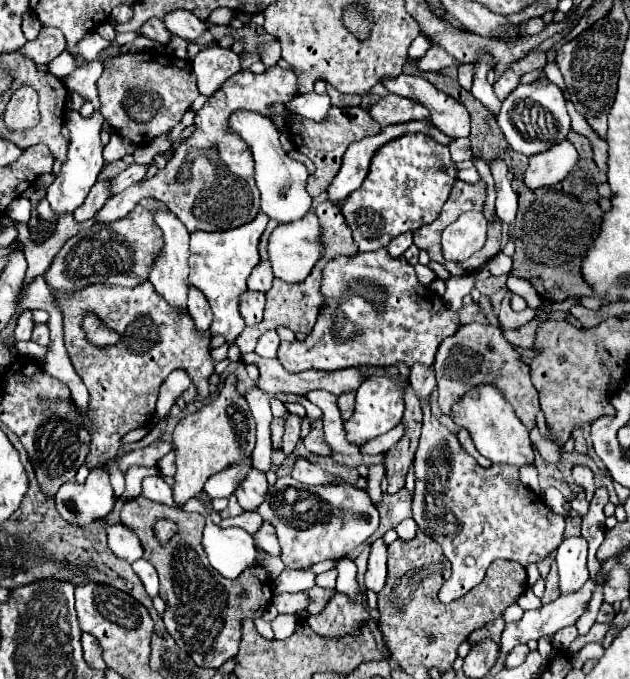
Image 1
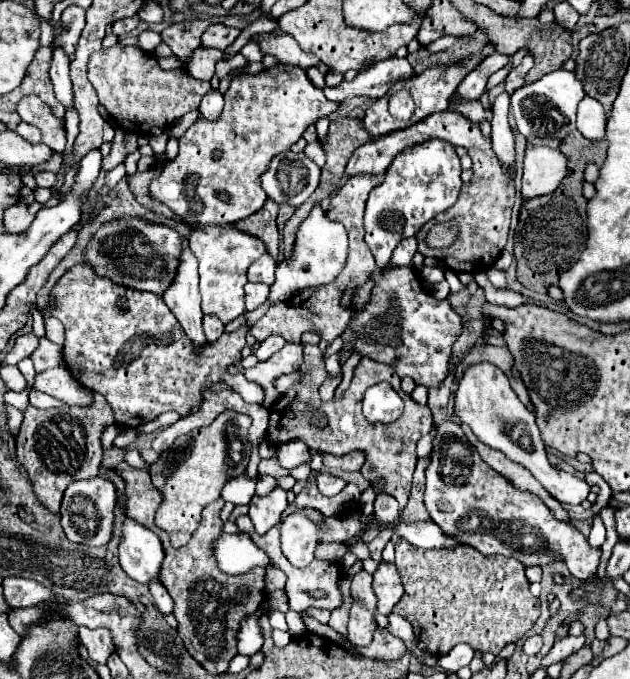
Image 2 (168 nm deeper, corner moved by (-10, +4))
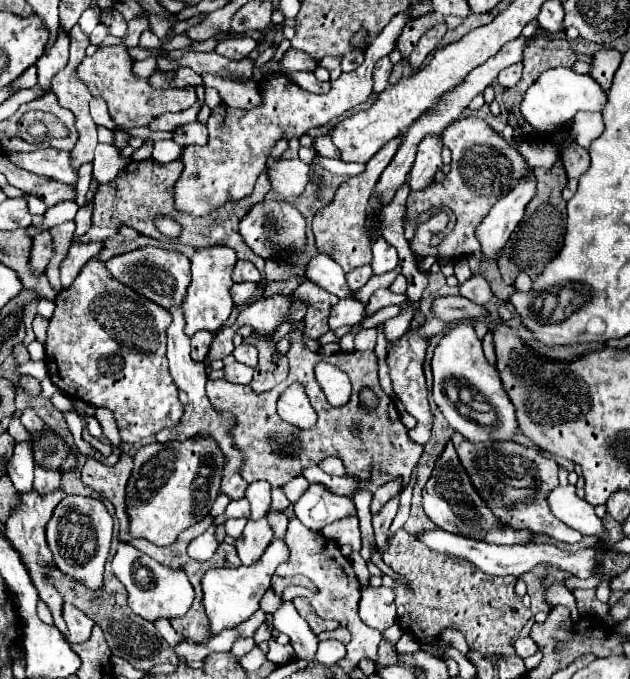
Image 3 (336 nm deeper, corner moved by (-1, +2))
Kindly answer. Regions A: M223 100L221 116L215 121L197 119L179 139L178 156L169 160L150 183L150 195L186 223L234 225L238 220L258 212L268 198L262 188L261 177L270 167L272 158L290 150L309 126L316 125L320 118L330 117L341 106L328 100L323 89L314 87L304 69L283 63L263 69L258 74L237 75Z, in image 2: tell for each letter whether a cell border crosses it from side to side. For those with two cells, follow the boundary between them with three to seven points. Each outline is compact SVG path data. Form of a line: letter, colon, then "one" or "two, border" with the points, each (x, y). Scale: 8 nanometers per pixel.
A: one

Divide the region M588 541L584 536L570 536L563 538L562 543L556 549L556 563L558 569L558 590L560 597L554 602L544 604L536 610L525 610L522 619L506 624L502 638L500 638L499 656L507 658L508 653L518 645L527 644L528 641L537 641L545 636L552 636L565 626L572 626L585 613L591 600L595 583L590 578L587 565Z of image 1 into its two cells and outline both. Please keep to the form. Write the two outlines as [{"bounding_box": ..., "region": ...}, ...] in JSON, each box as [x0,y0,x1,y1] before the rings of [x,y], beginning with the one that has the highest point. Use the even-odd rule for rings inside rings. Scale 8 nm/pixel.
[{"bounding_box":[556,536,590,595],"region":[[[584,536],[563,538],[556,549],[558,569],[558,590],[560,595],[571,594],[581,590],[590,578],[587,565],[588,541]]]},{"bounding_box":[499,579,595,658],"region":[[[588,579],[588,582],[584,584],[581,590],[573,592],[571,594],[561,595],[554,602],[544,604],[541,608],[536,610],[525,610],[522,619],[506,624],[504,632],[502,632],[502,638],[500,638],[499,656],[507,658],[508,653],[518,645],[527,644],[528,641],[537,641],[545,636],[552,636],[558,632],[558,630],[565,628],[565,626],[572,626],[585,613],[587,605],[591,600],[595,583],[592,579]]]}]

